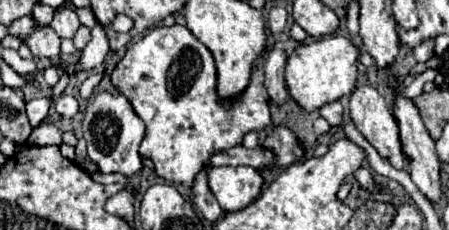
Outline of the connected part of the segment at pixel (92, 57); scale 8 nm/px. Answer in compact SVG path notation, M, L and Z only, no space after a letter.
M97 24L97 26L91 30L91 34L93 34L93 38L91 38L91 42L83 48L79 62L77 62L75 66L69 66L65 72L73 74L73 72L77 72L77 70L89 70L89 68L95 68L95 66L101 66L101 64L103 64L103 60L105 60L105 56L107 56L107 52L109 52L107 34L105 34L105 30L103 30L101 24Z

